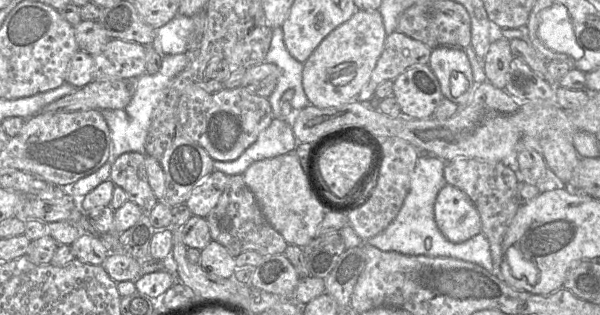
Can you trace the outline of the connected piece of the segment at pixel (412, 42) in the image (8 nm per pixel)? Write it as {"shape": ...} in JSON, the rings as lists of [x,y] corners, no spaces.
{"shape":[[[401,32],[386,35],[383,51],[371,73],[370,79],[355,98],[356,102],[373,99],[377,86],[415,65],[428,64],[433,48]]]}

